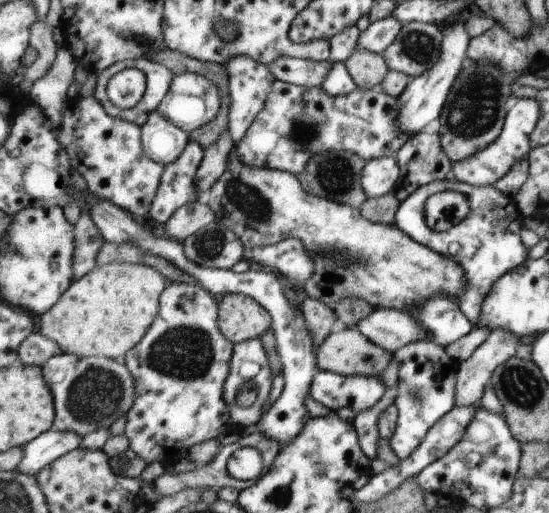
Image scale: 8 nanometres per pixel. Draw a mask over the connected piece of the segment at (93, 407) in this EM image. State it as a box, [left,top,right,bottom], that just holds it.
[43,353,137,439]

